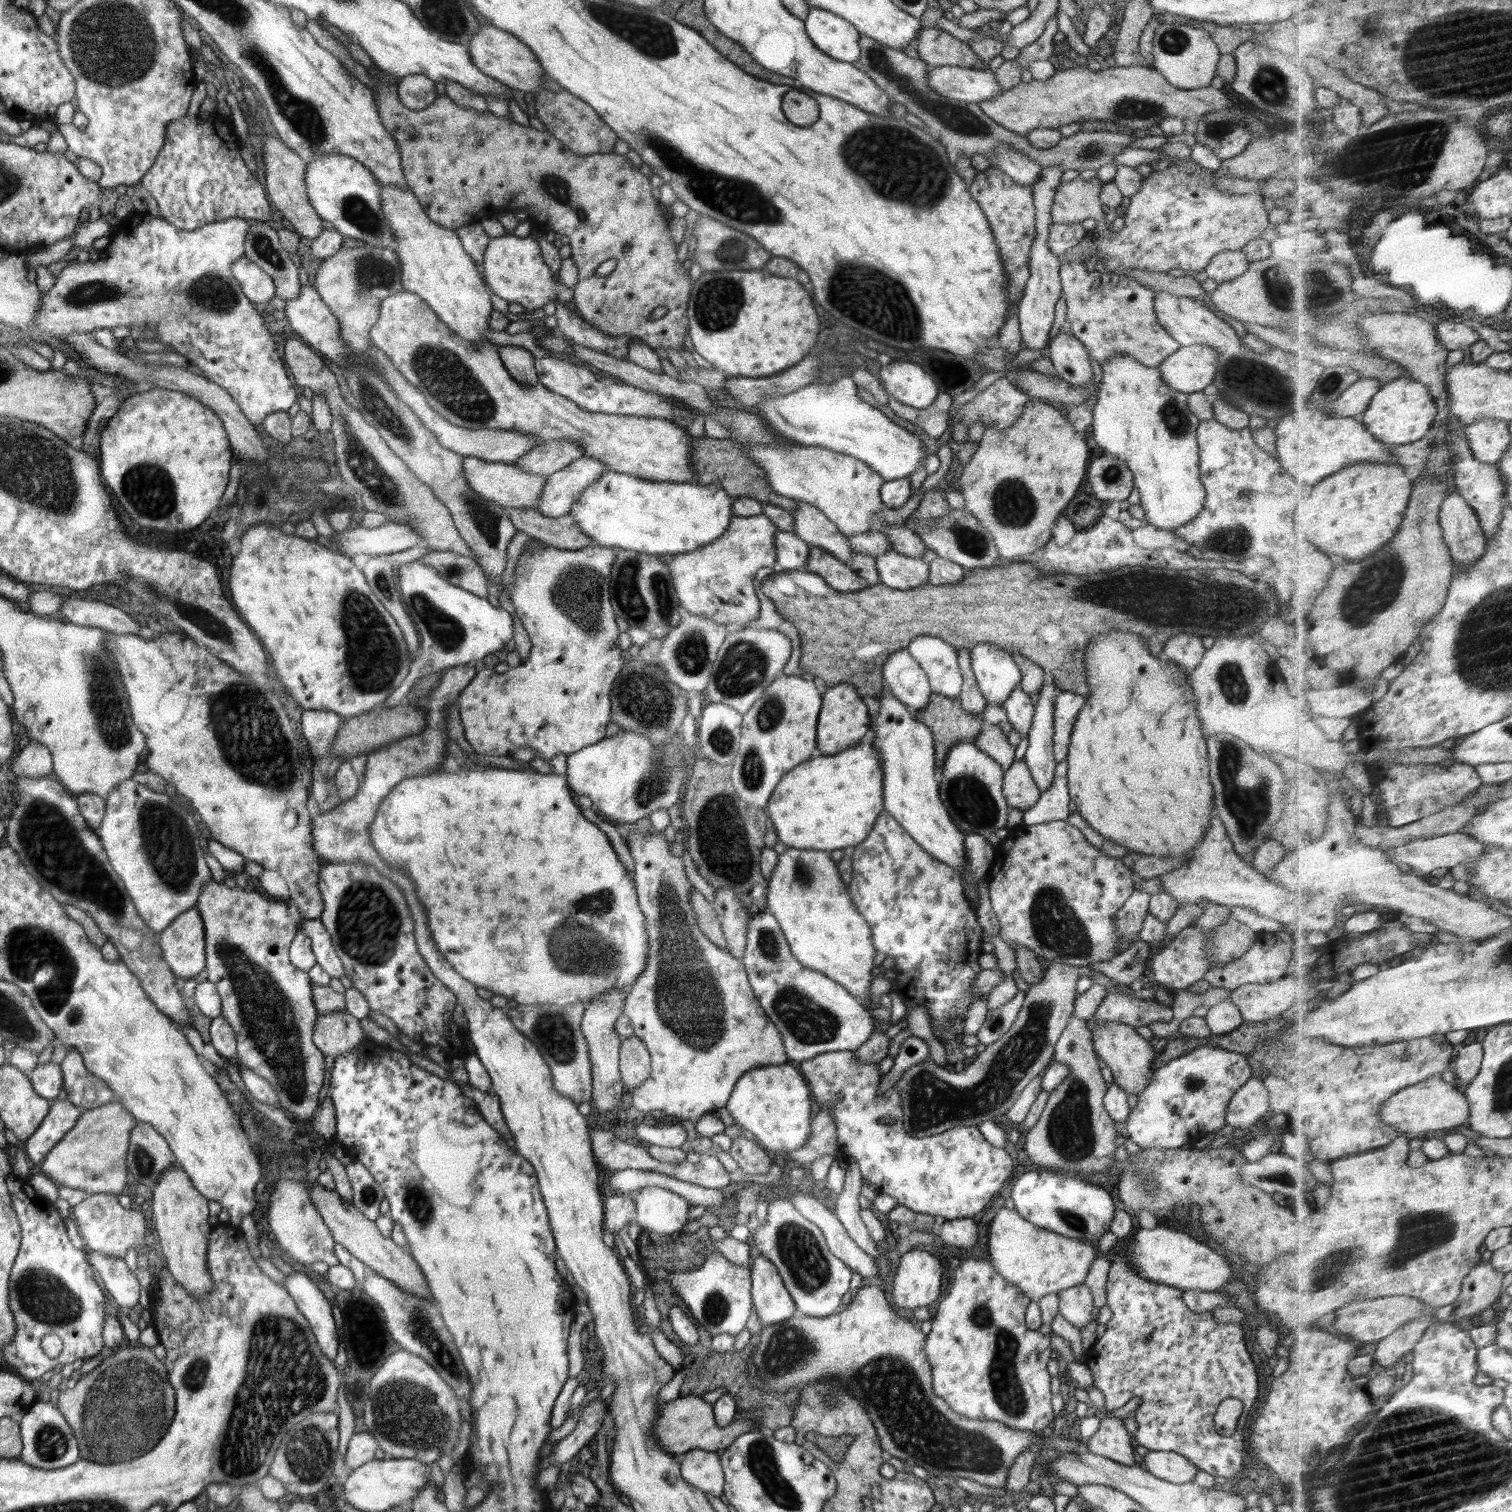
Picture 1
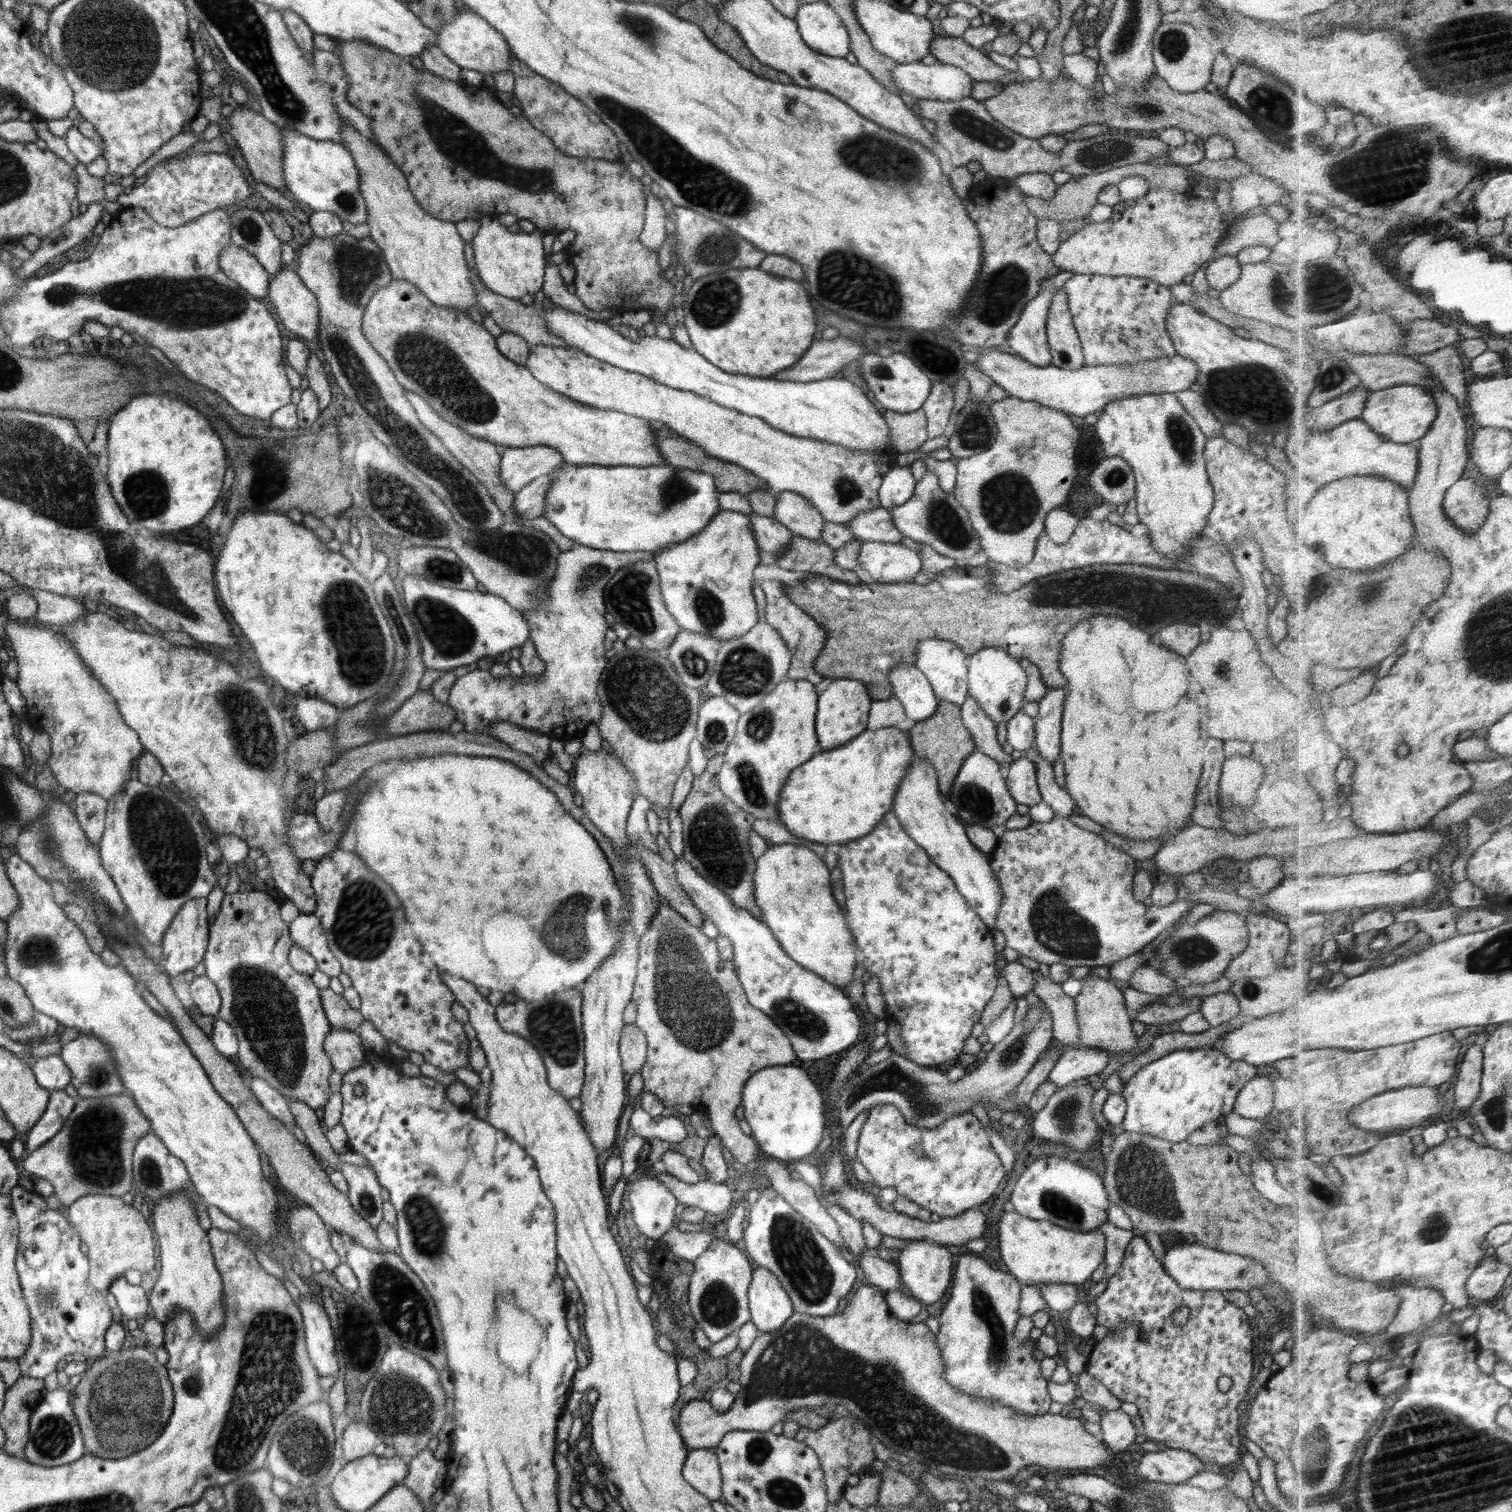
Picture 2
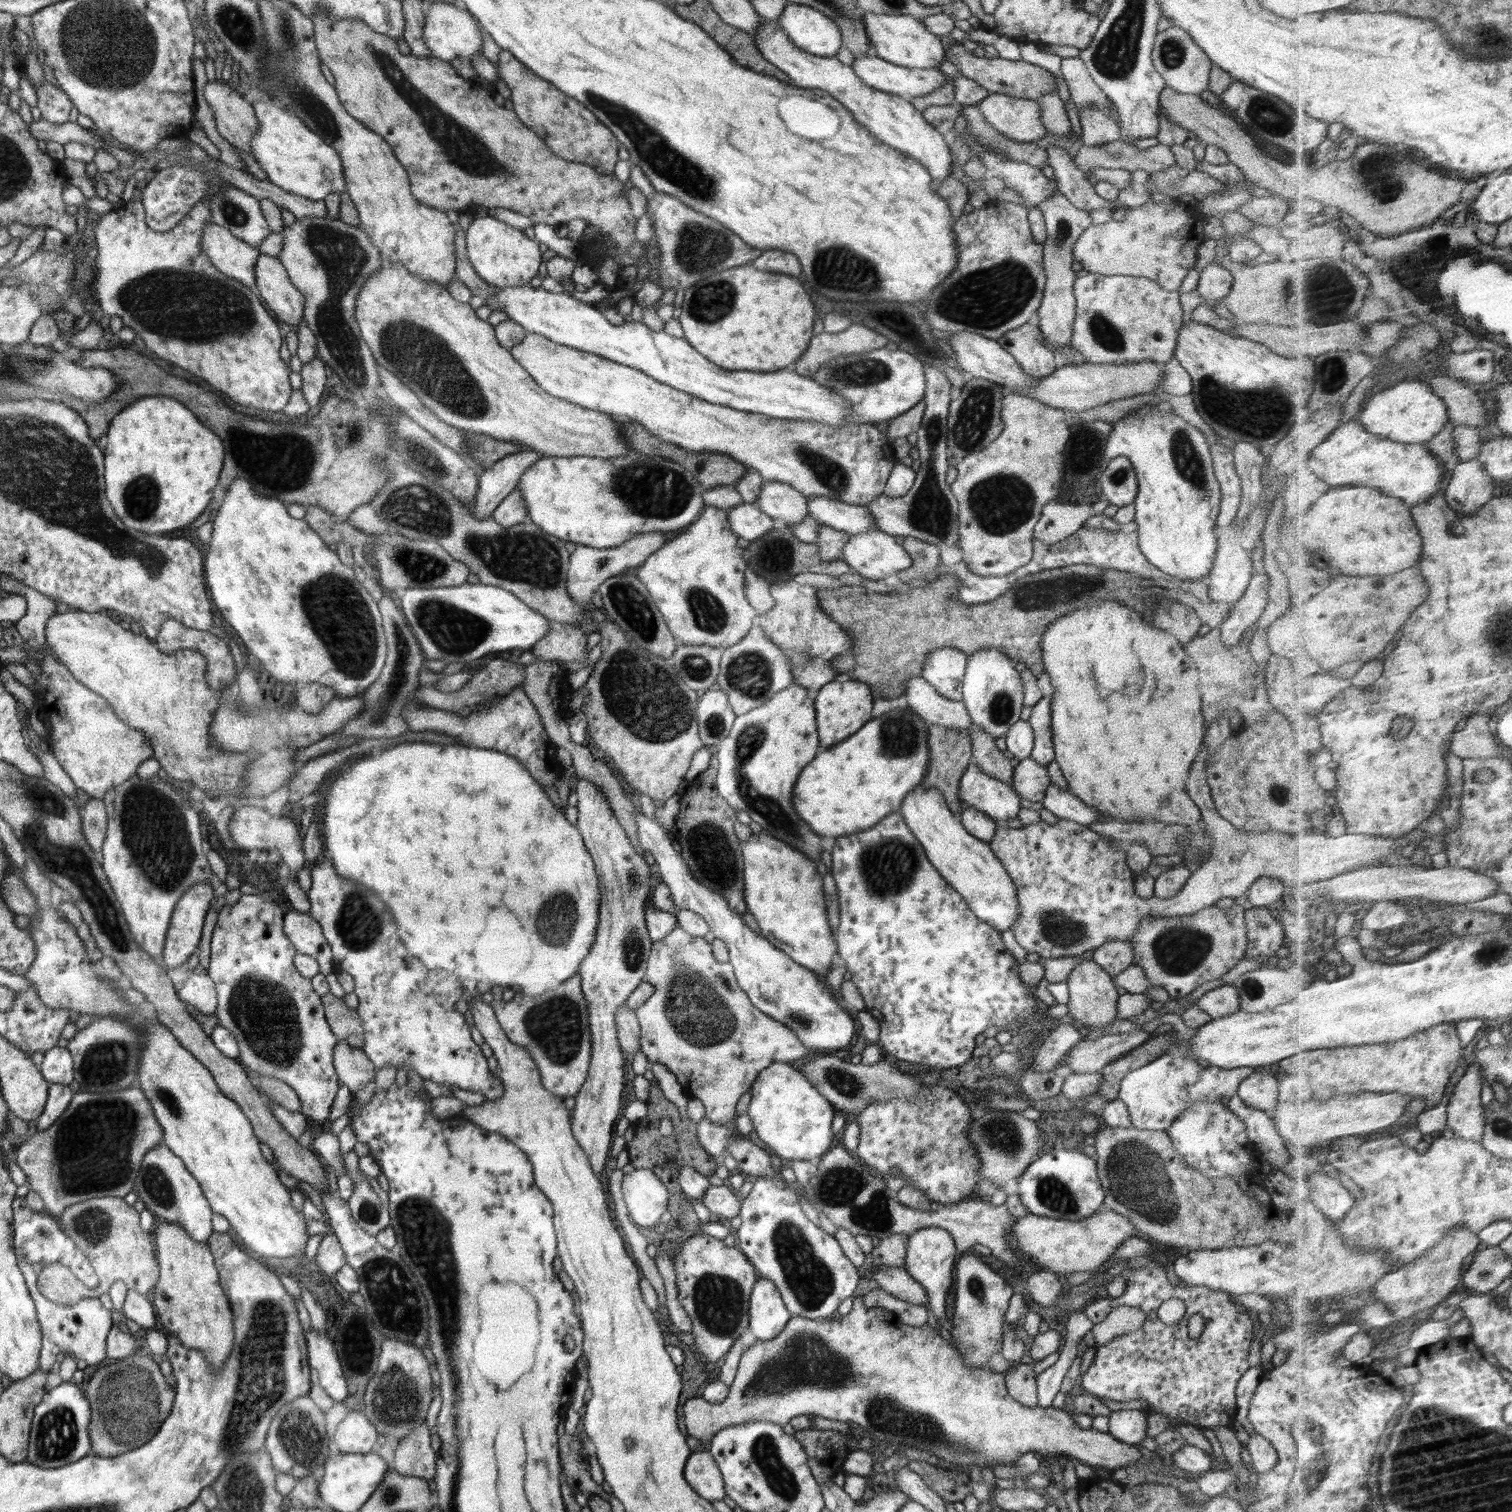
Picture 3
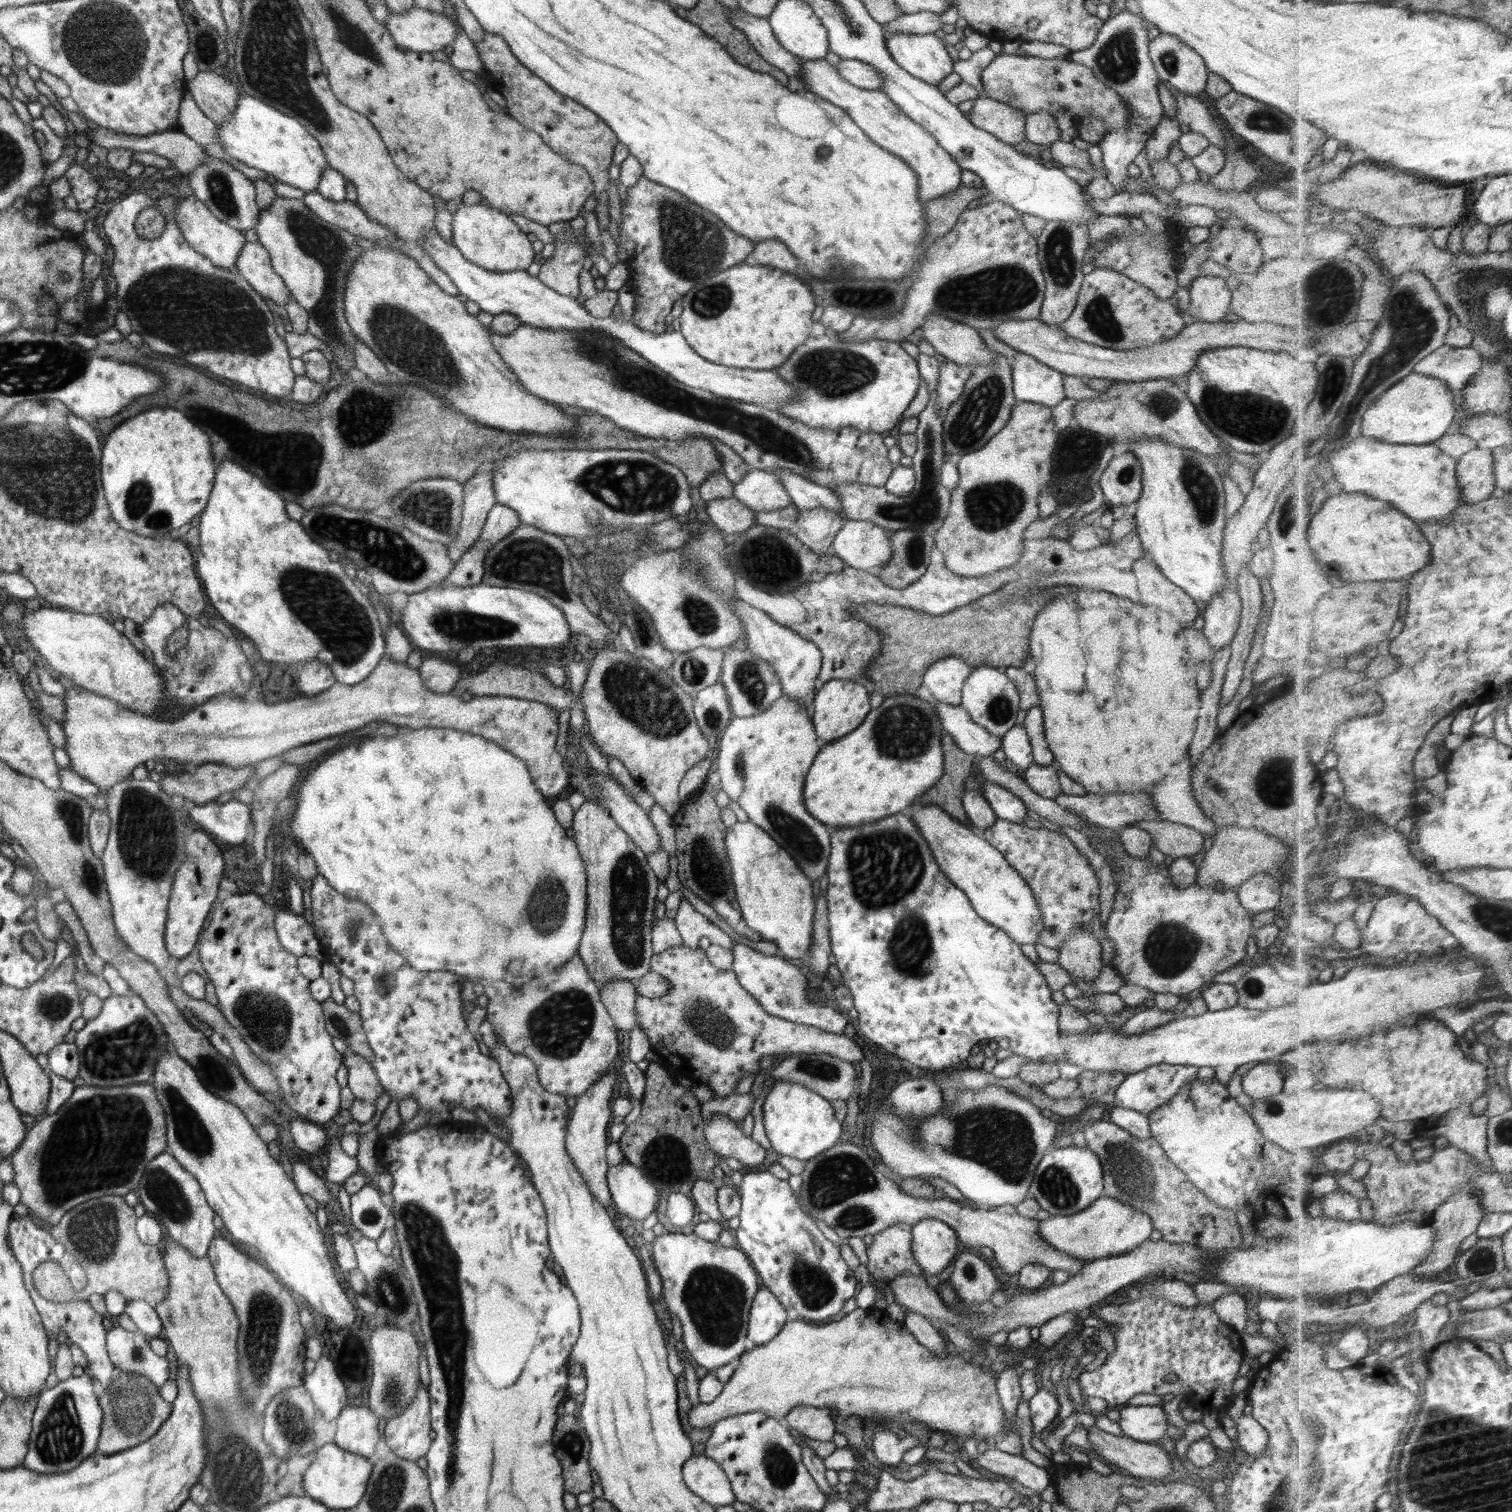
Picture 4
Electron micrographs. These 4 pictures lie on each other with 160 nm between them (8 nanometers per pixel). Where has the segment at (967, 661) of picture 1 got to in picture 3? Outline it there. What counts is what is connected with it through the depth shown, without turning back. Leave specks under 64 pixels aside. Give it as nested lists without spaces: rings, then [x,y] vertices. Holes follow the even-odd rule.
[[[974,723],[970,725],[969,737],[973,761],[980,767],[982,773],[1000,782],[1008,783],[1008,786],[1012,787],[1010,783],[1014,778],[1015,767],[1012,766],[1010,759],[996,747],[995,738]]]

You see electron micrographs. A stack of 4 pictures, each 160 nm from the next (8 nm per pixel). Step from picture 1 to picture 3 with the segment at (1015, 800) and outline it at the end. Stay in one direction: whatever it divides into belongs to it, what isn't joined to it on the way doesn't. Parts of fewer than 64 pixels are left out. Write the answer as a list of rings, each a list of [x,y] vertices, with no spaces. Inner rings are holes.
[[[1032,757],[1021,760],[1014,769],[1013,790],[1020,799],[1041,802],[1050,786],[1047,767],[1038,764]]]

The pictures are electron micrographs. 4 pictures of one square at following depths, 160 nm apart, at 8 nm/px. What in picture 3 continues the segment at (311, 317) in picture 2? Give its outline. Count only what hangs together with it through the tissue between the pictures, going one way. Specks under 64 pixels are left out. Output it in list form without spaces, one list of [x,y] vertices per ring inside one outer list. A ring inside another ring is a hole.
[[[259,253],[255,267],[256,288],[276,317],[290,327],[298,327],[303,320],[304,296],[292,284],[278,257]]]

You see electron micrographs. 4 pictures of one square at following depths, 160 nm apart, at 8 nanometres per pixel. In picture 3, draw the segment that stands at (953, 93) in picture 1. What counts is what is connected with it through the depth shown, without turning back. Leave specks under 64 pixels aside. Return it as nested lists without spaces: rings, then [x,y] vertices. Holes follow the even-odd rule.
[[[874,55],[856,58],[851,67],[868,86],[908,101],[930,94],[949,80],[940,69],[901,67]]]

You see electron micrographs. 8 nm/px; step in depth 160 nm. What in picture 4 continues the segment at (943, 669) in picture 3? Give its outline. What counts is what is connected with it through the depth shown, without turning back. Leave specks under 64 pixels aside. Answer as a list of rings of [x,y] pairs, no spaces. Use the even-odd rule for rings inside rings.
[[[946,657],[926,669],[923,685],[930,690],[932,700],[958,706],[961,704],[961,688],[972,669],[963,658]]]

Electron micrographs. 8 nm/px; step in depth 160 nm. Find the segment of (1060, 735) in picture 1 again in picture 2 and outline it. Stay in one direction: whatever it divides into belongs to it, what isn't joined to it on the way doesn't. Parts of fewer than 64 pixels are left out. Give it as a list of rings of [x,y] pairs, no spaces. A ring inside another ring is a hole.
[[[1048,687],[1047,693],[1038,701],[1039,711],[1035,720],[1035,747],[1038,754],[1054,764],[1061,753],[1061,724],[1065,689]]]

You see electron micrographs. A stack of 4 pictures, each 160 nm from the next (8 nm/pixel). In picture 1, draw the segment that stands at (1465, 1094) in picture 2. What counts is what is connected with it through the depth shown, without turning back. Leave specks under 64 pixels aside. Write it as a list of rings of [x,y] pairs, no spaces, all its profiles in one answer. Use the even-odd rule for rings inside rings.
[[[1481,1042],[1470,1043],[1459,1047],[1454,1060],[1453,1069],[1456,1071],[1458,1083],[1469,1086],[1476,1080],[1483,1070],[1485,1046]]]

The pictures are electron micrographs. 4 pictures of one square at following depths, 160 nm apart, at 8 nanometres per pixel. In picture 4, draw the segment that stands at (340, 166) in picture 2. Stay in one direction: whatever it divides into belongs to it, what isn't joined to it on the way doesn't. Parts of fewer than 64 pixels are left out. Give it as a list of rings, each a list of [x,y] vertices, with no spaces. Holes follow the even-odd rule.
[[[246,94],[238,97],[236,110],[225,122],[215,122],[219,145],[232,158],[244,162],[250,168],[262,170],[280,182],[307,192],[316,192],[320,177],[329,167],[320,143],[296,118],[282,114],[268,103]]]

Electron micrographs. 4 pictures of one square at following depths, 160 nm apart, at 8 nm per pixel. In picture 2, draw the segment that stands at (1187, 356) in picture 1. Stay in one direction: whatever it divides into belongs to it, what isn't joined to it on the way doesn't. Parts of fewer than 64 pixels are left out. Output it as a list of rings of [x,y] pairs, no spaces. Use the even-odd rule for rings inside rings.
[[[983,347],[980,350],[979,358],[976,361],[978,370],[983,374],[992,378],[993,382],[1001,386],[1010,396],[1021,398],[1025,401],[1039,402],[1042,406],[1059,410],[1060,412],[1074,416],[1088,416],[1101,411],[1108,402],[1120,400],[1136,396],[1139,394],[1164,394],[1180,392],[1181,390],[1188,390],[1198,379],[1198,370],[1196,364],[1190,360],[1178,356],[1178,353],[1172,357],[1162,357],[1145,362],[1140,362],[1136,365],[1123,365],[1116,367],[1115,365],[1084,365],[1080,370],[1063,370],[1056,366],[1049,365],[1046,367],[1038,367],[1034,364],[1025,362],[1021,357],[1012,356],[1010,353],[1003,351],[996,351],[991,347]]]

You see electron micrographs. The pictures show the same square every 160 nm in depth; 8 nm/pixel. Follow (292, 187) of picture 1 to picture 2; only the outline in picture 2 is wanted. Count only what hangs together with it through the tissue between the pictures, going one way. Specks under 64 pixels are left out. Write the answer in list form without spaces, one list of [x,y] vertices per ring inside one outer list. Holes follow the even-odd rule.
[[[243,105],[232,111],[229,132],[235,138],[255,182],[263,182],[266,186],[272,186],[278,191],[286,190],[283,173],[285,142],[281,137],[280,128],[270,122],[262,113]]]

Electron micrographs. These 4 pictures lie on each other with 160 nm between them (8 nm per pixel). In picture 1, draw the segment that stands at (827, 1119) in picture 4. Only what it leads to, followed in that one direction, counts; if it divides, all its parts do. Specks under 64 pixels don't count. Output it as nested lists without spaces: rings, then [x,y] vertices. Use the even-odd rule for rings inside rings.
[[[785,1063],[755,1068],[742,1074],[725,1107],[735,1124],[750,1131],[760,1146],[785,1156],[808,1140],[812,1103],[811,1090],[801,1072]]]

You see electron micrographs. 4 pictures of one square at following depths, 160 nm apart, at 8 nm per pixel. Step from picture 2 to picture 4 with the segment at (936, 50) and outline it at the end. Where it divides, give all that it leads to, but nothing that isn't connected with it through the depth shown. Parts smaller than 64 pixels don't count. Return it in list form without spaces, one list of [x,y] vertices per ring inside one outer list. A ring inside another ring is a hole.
[[[995,55],[994,60],[981,72],[985,97],[1006,106],[1017,108],[1024,116],[1040,111],[1053,115],[1059,108],[1066,108],[1078,124],[1083,118],[1094,115],[1104,121],[1106,133],[1123,129],[1129,110],[1115,90],[1108,88],[1087,66],[1068,58],[1040,58],[1032,55]]]

